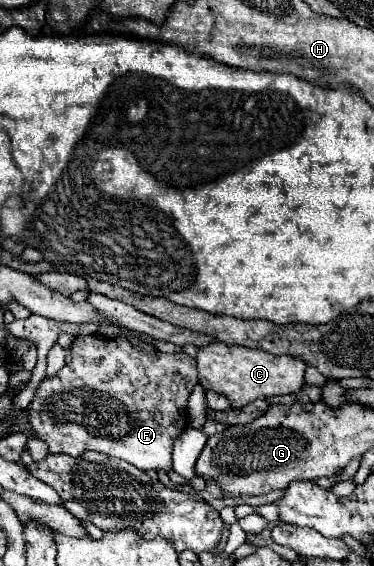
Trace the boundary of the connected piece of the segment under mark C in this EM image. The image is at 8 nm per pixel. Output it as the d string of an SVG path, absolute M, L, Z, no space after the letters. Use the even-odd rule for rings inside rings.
M212 343L208 345L208 349L200 347L196 363L202 387L228 397L232 407L236 409L242 409L254 399L296 393L304 385L304 371L306 371L306 363L300 357L290 357L290 355L276 357L262 349L256 351L242 345L226 345L226 343Z

